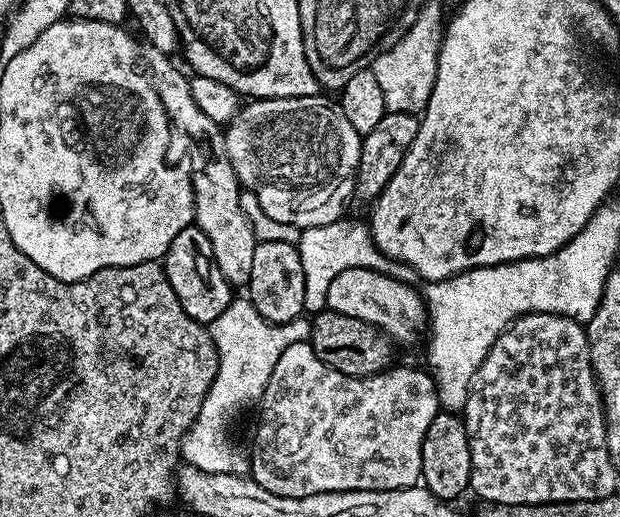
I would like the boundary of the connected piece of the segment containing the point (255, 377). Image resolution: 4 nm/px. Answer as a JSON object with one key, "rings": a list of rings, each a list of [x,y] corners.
{"rings":[[[232,297],[225,312],[209,323],[211,339],[219,353],[217,376],[205,396],[197,420],[183,435],[180,450],[182,461],[188,466],[201,468],[201,472],[242,476],[248,473],[248,455],[244,451],[242,454],[231,443],[227,435],[227,421],[241,406],[247,406],[250,402],[255,404],[262,399],[269,376],[273,376],[273,368],[277,368],[277,360],[281,360],[281,352],[285,352],[289,344],[306,342],[311,336],[310,317],[300,316],[281,323],[266,322],[261,312],[253,308],[250,297],[242,297]]]}

